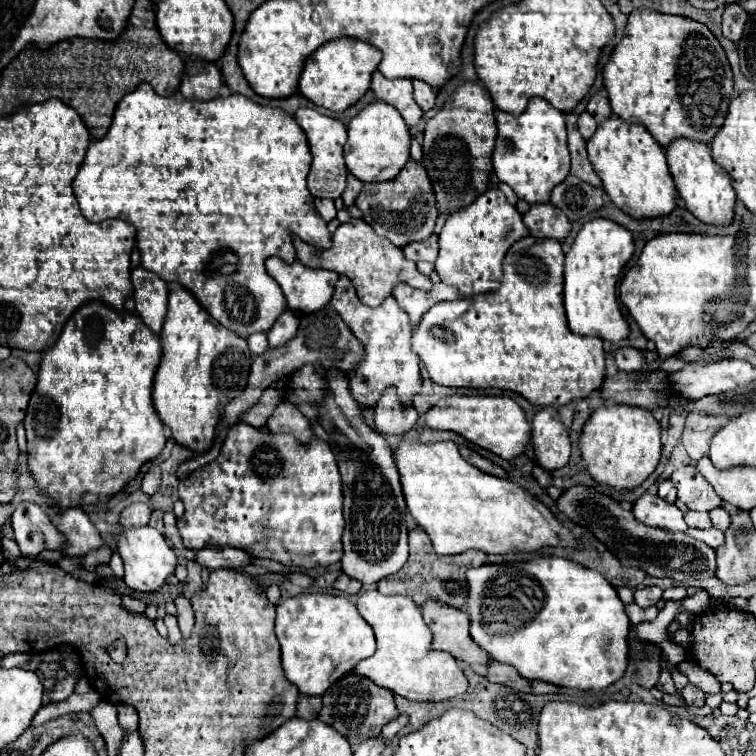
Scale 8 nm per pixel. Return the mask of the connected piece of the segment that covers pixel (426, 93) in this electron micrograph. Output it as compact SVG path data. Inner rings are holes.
M412 81L414 83L414 99L422 111L430 111L436 101L434 89L430 89L424 81Z

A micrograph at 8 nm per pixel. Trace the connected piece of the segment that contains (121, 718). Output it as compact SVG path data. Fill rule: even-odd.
M118 705L118 723L124 731L134 733L138 729L138 713L132 705Z

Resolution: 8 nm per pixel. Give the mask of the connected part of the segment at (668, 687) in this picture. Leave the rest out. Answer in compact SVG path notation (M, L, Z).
M666 669L660 671L660 679L656 683L656 689L660 689L662 693L676 693L676 687L674 687L674 681L672 681L670 671L666 671Z

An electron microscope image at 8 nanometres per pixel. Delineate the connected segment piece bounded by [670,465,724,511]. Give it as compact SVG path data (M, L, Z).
M694 465L678 469L670 479L678 489L678 499L684 501L692 511L710 511L724 505L724 501L716 495L712 485L700 475Z

